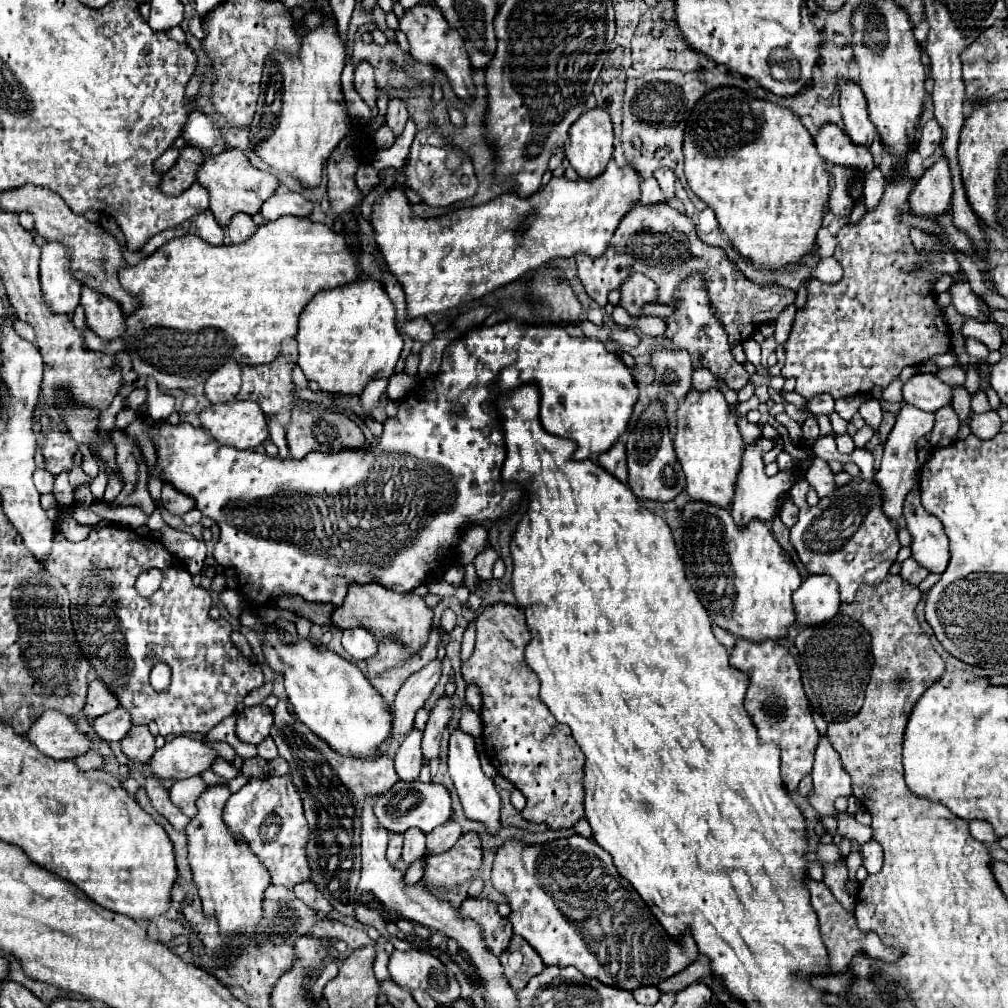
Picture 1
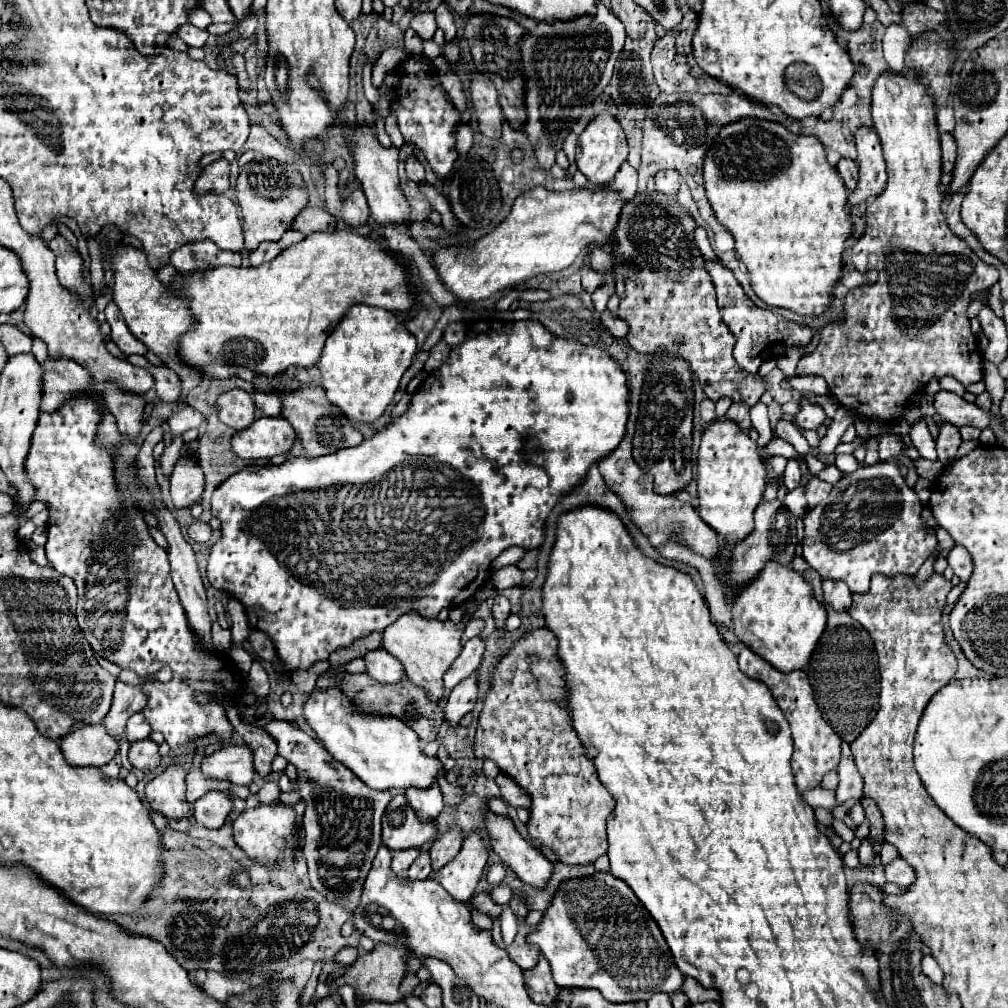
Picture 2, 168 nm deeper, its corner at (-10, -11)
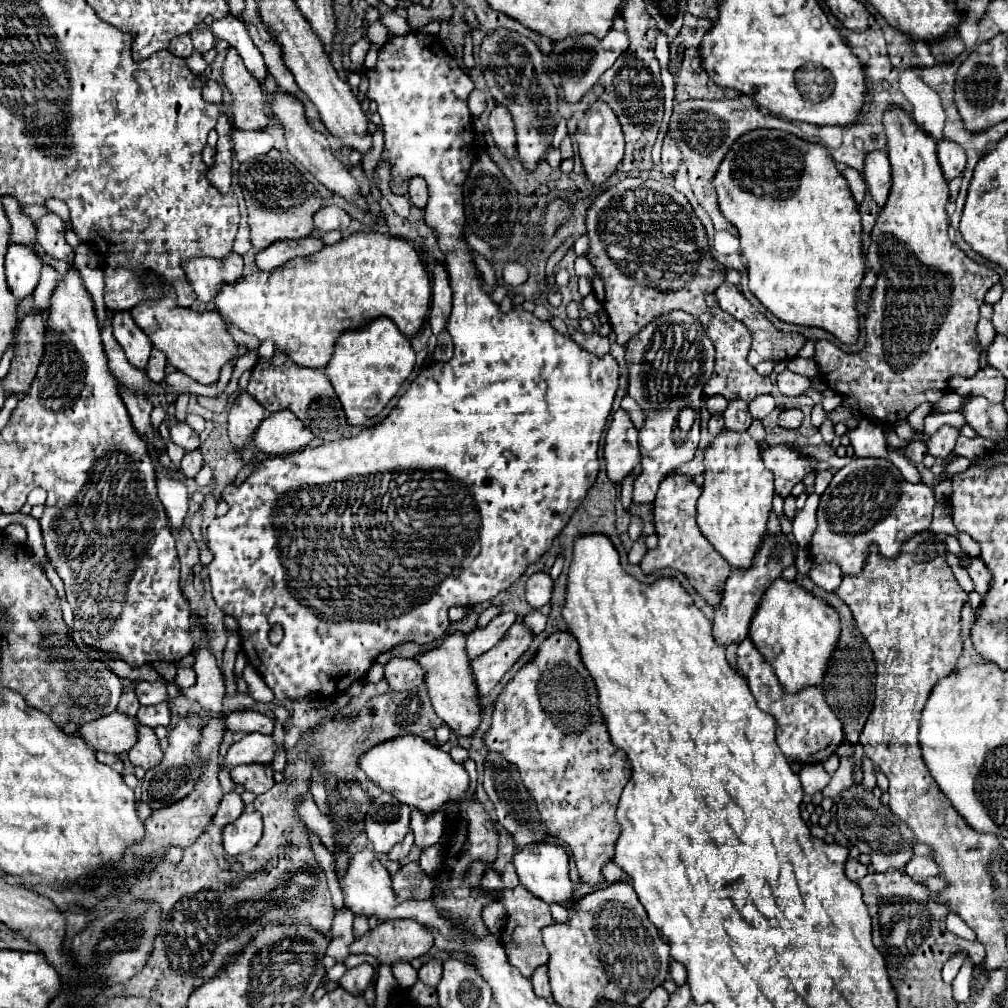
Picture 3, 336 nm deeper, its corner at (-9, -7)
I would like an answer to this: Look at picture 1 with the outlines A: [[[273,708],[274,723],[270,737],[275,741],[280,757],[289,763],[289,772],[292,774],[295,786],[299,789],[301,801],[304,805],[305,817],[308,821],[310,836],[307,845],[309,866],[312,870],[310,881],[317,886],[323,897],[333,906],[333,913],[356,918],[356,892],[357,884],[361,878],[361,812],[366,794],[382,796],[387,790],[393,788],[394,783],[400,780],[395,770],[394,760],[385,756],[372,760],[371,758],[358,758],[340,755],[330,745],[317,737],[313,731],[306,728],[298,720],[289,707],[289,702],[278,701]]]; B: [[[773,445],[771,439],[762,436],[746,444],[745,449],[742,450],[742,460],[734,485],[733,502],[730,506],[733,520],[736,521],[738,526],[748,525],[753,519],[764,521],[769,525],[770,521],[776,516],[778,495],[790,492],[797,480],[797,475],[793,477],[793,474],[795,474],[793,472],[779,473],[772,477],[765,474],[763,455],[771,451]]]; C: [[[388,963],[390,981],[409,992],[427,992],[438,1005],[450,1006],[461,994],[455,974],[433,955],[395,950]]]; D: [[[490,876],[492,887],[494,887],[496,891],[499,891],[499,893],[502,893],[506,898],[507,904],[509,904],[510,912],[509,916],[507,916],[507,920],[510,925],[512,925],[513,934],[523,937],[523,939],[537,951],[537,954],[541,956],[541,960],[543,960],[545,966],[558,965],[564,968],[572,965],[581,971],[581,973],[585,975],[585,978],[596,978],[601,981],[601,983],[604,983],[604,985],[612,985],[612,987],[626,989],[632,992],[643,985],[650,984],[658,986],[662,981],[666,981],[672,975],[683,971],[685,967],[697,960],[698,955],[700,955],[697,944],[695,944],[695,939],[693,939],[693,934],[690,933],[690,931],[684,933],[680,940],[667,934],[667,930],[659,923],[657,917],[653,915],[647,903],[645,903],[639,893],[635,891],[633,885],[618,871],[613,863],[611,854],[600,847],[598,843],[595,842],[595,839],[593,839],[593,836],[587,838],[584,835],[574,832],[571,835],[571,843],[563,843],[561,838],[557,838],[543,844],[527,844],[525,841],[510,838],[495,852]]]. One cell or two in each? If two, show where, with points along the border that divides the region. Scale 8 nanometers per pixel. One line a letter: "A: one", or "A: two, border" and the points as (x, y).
A: one
B: one
C: one
D: one

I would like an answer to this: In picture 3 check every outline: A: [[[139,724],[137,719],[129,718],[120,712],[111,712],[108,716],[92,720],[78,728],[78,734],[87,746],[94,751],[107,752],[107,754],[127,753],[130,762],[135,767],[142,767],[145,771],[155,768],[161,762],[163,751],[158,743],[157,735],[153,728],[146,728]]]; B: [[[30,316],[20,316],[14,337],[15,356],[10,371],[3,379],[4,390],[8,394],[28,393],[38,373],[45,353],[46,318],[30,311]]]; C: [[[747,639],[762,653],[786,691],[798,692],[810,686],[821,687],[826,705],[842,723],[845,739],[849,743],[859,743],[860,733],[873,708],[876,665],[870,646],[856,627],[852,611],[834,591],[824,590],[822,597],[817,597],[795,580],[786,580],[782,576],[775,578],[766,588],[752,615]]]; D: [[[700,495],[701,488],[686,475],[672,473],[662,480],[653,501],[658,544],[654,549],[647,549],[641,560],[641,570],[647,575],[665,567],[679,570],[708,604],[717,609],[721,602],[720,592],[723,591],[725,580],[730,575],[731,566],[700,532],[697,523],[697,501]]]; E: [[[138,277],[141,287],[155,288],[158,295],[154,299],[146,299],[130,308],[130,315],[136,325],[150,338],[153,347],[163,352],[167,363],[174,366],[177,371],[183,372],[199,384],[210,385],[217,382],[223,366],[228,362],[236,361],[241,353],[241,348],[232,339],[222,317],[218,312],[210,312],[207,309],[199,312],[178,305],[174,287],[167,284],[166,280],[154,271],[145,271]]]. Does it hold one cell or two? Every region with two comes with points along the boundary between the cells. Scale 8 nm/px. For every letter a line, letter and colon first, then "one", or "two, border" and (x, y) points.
A: two, border (139, 724), (136, 727), (136, 740), (127, 753)
B: one
C: two, border (820, 597), (838, 613), (840, 625), (839, 636), (828, 658), (821, 687)
D: one
E: one

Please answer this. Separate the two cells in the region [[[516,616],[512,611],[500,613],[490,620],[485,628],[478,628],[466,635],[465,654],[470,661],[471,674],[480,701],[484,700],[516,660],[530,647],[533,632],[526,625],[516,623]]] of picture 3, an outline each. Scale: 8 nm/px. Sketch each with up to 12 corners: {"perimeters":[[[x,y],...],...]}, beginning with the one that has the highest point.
{"perimeters":[[[514,612],[500,613],[485,628],[466,635],[469,661],[488,652],[512,624]],[[514,623],[470,661],[480,701],[530,647],[533,632]]]}

